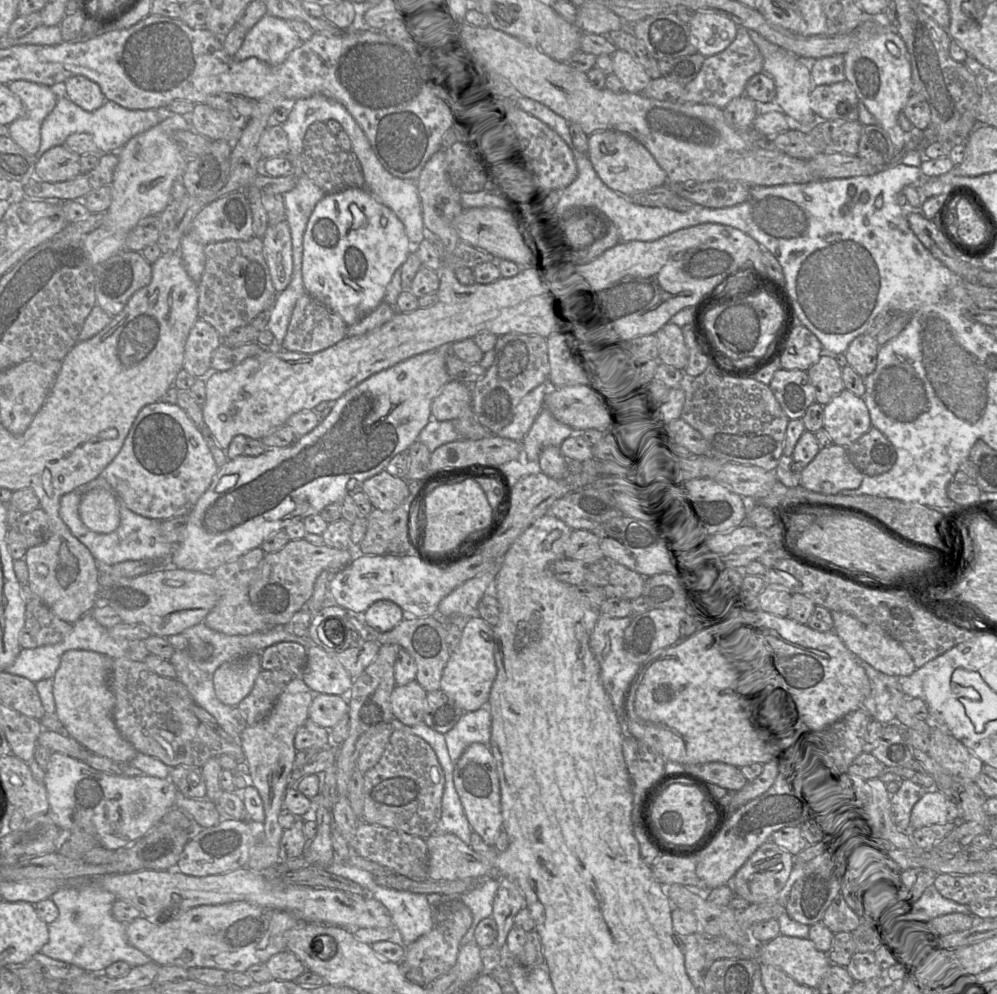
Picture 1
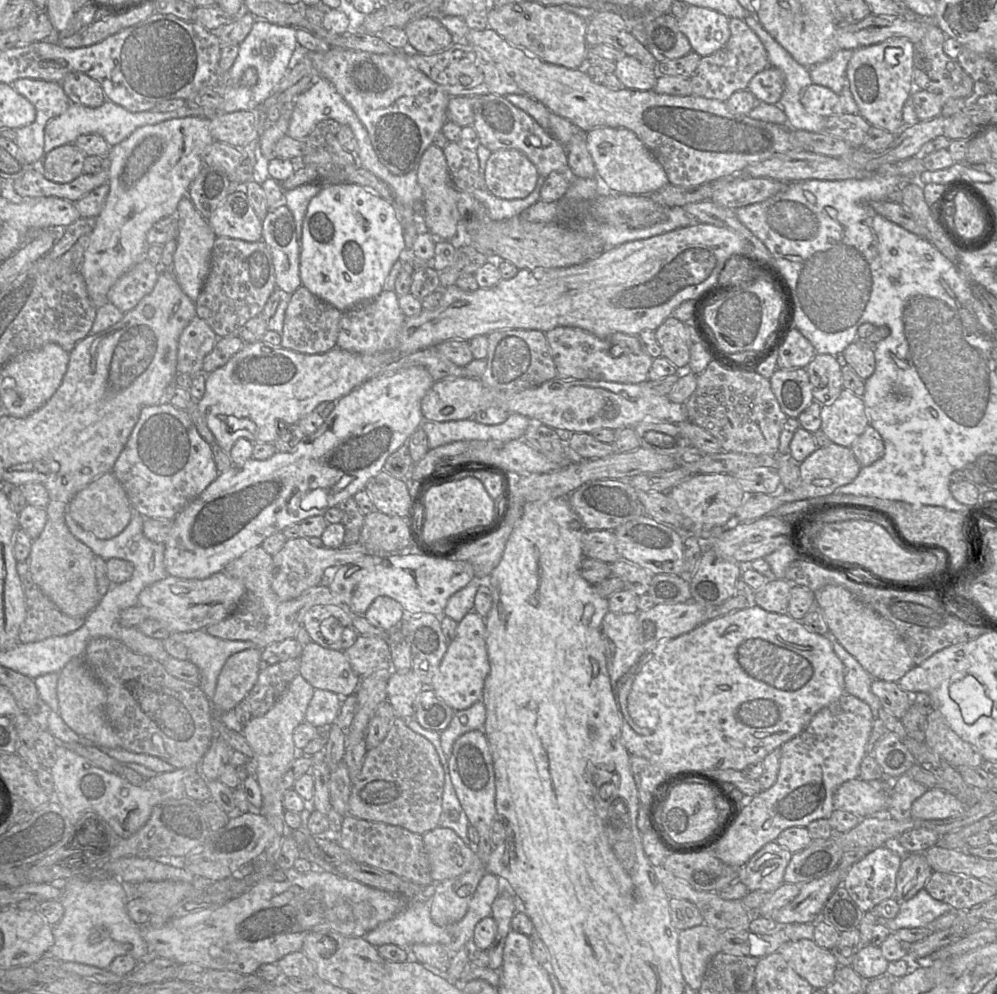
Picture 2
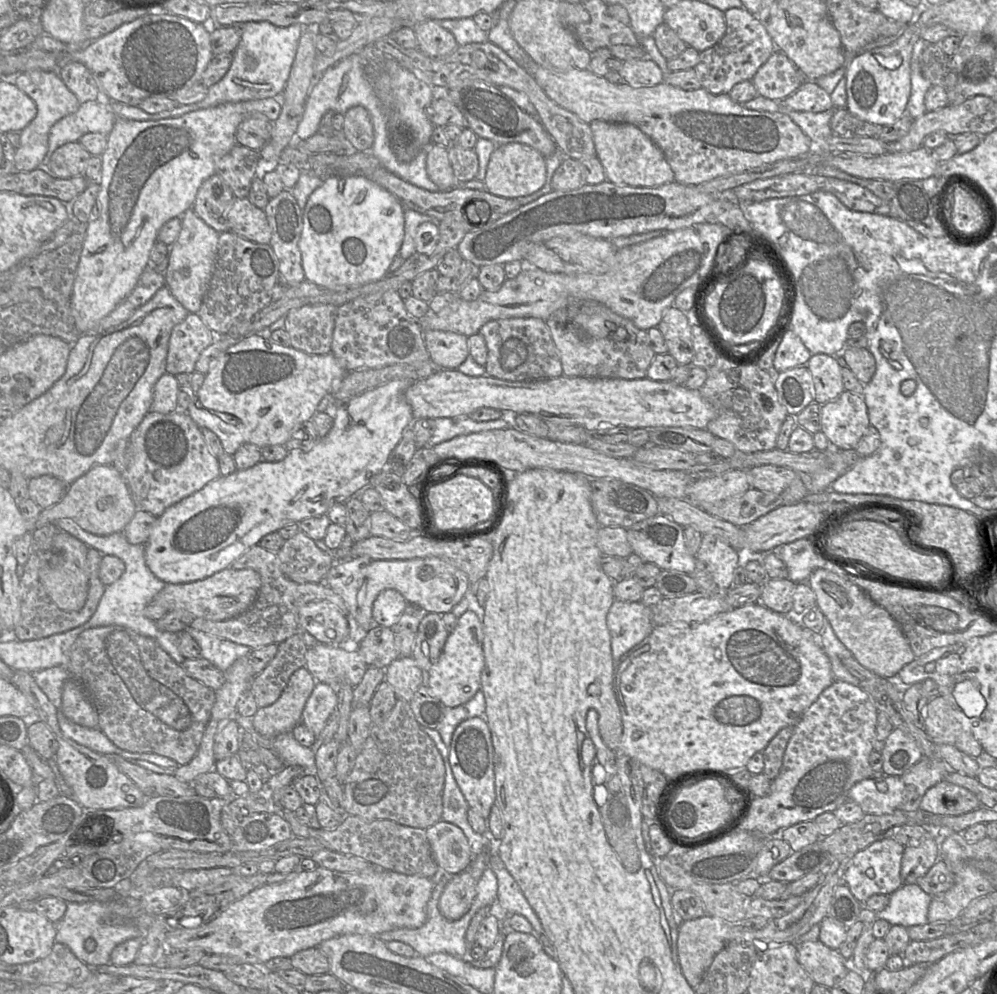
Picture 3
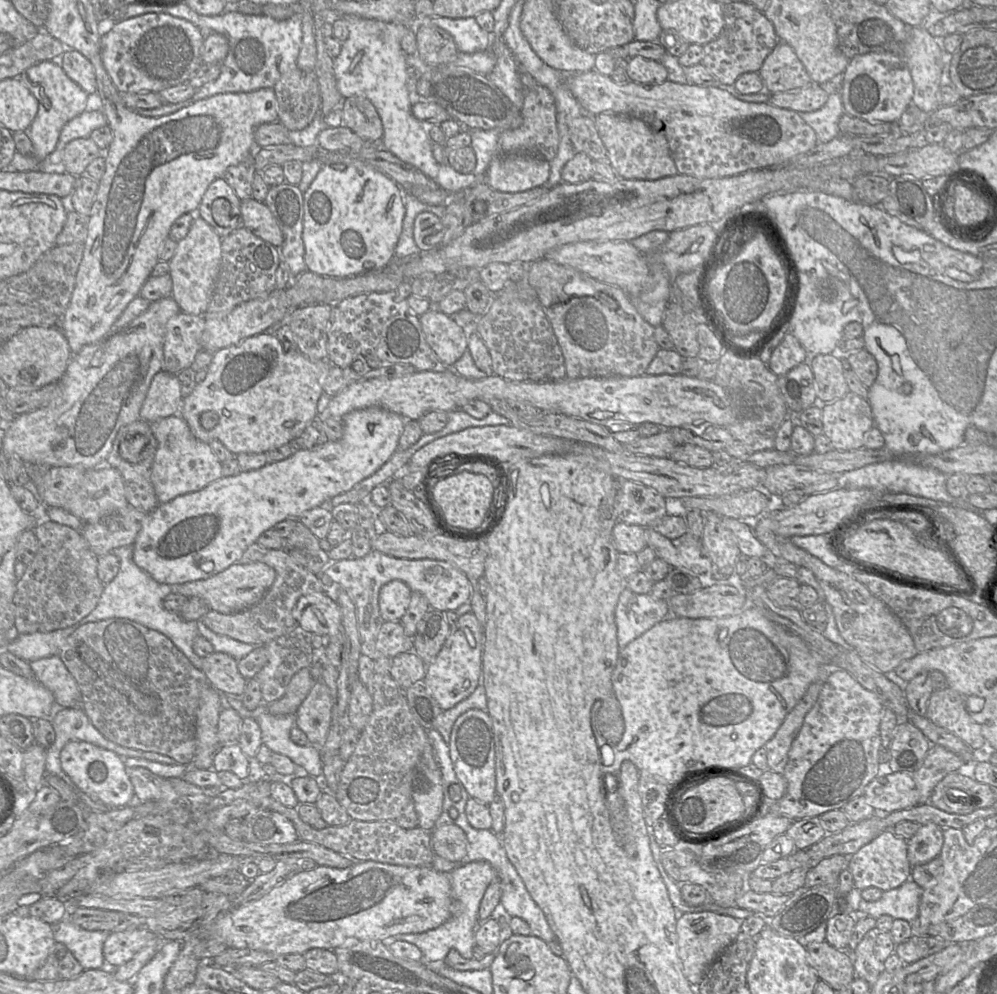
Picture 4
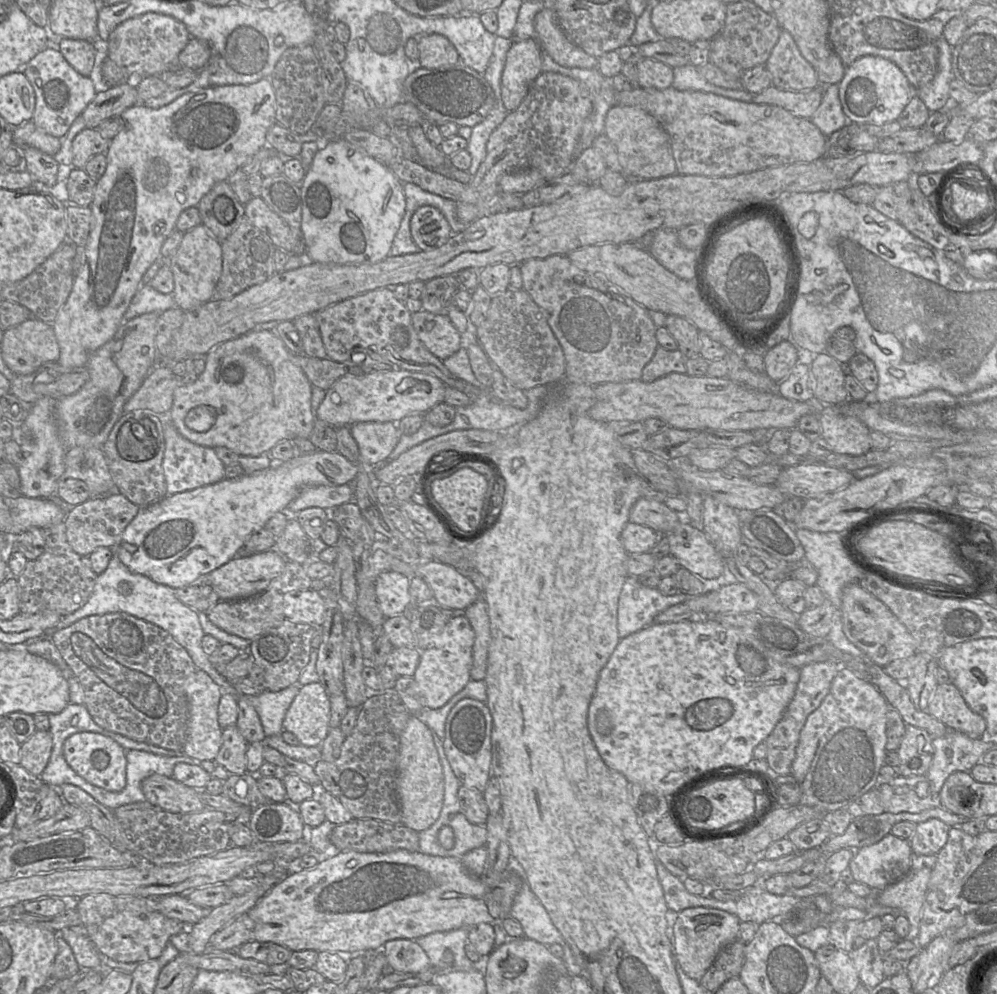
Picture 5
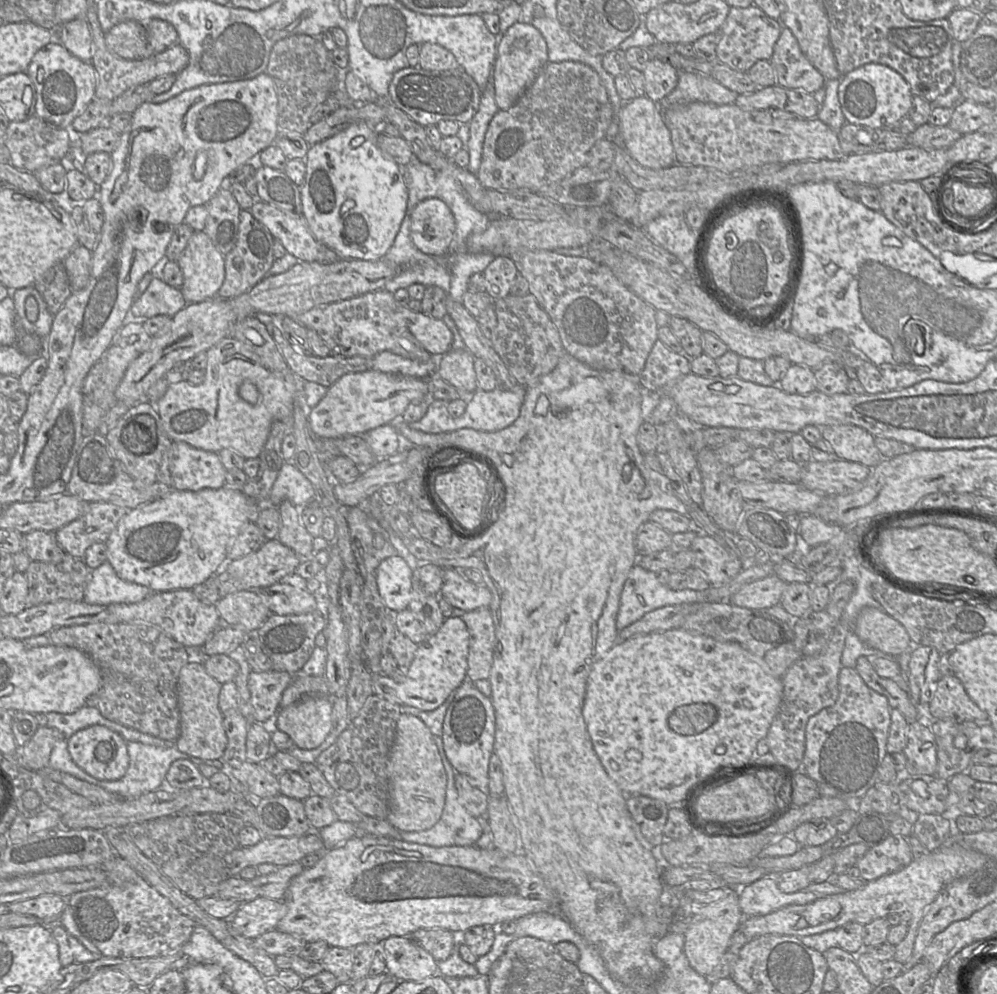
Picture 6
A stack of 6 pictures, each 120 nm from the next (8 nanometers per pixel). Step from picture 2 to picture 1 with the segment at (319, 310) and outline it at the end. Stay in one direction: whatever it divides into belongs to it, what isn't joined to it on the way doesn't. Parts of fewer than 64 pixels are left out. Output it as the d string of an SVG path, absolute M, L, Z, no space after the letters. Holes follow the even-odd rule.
M305 292L295 304L282 349L317 353L347 337L347 328L337 313Z

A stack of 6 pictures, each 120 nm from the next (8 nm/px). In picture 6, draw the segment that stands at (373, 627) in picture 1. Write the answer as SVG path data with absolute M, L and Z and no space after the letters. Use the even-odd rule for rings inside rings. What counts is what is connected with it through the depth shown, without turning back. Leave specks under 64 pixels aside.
M391 556L379 563L376 570L377 586L388 611L408 609L415 567L400 556Z

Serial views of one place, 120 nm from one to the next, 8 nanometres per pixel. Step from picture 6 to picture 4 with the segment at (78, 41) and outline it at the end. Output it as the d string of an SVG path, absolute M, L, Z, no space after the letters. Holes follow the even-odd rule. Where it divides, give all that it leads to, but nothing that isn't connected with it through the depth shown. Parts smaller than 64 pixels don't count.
M65 47L60 58L52 59L64 70L66 75L77 83L88 95L97 91L97 82L92 63L80 52Z

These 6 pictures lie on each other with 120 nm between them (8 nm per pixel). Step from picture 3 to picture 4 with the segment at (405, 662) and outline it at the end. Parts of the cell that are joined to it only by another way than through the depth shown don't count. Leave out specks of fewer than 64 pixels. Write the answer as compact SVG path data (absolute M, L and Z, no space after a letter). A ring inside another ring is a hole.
M409 651L392 658L390 675L404 691L424 680L426 667L426 663L414 651Z

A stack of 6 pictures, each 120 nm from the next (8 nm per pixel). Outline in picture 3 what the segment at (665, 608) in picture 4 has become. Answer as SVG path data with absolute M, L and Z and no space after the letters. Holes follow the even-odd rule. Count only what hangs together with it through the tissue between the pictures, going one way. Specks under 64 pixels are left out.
M615 599L606 618L606 624L611 636L611 652L614 662L614 677L616 666L620 660L650 635L654 626L650 607L640 602L624 602Z

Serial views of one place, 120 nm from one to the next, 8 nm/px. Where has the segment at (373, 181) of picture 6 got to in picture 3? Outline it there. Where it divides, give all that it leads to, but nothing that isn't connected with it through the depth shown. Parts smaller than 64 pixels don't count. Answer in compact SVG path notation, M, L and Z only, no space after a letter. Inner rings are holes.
M363 175L327 176L324 178L322 184L310 194L303 209L303 229L299 240L299 249L301 252L305 279L330 290L346 290L377 281L389 272L389 267L392 261L399 253L403 238L404 208L392 193Z

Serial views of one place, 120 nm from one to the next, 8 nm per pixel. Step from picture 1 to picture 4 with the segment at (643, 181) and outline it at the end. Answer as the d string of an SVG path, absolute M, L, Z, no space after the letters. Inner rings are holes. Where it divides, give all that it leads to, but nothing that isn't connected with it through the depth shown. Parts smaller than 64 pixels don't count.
M603 112L594 117L594 122L607 150L608 162L620 178L656 180L678 173L665 135L643 120L622 114Z

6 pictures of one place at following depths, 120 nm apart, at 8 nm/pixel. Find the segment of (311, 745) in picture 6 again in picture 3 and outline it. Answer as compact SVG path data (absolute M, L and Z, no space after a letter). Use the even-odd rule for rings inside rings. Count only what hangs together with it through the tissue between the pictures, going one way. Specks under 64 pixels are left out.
M317 682L306 702L300 723L318 737L335 711L337 704L336 691L326 683Z

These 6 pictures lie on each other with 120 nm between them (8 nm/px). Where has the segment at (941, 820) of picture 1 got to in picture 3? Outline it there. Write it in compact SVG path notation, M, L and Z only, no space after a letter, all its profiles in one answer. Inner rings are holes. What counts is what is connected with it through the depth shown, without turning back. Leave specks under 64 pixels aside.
M945 780L929 788L920 803L921 811L950 816L959 816L980 807L972 792Z

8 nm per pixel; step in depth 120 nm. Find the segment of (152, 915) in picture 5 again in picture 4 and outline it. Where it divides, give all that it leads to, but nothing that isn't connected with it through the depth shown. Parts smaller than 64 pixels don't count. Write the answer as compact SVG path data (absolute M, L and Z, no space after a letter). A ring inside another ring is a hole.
M144 929L111 932L103 945L104 959L114 968L121 966L156 937L155 933Z

